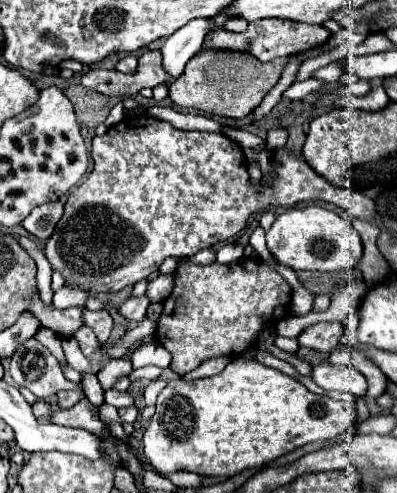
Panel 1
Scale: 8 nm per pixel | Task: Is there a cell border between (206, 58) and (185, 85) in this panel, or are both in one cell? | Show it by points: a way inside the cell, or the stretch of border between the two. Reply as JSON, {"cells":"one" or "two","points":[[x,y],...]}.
{"cells":"one","points":[[188,70]]}

